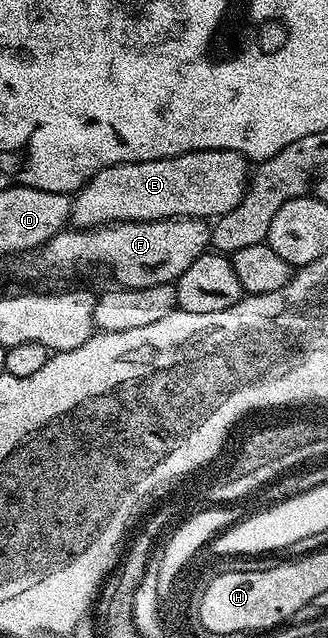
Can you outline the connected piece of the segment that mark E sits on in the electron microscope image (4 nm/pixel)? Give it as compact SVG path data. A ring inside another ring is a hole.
M202 149L169 159L117 163L97 171L74 194L70 224L77 229L95 229L116 221L164 221L170 217L214 219L241 203L248 180L247 158L228 149Z

